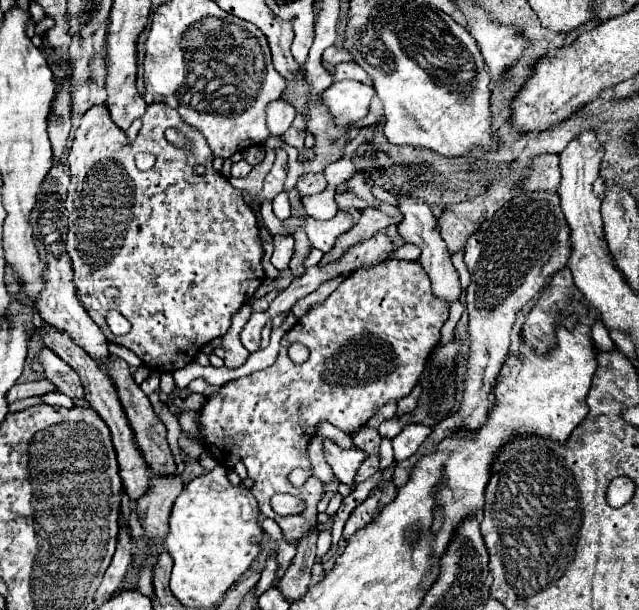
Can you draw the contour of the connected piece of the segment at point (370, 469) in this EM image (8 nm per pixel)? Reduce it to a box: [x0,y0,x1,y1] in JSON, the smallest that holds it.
[354,456,380,486]

